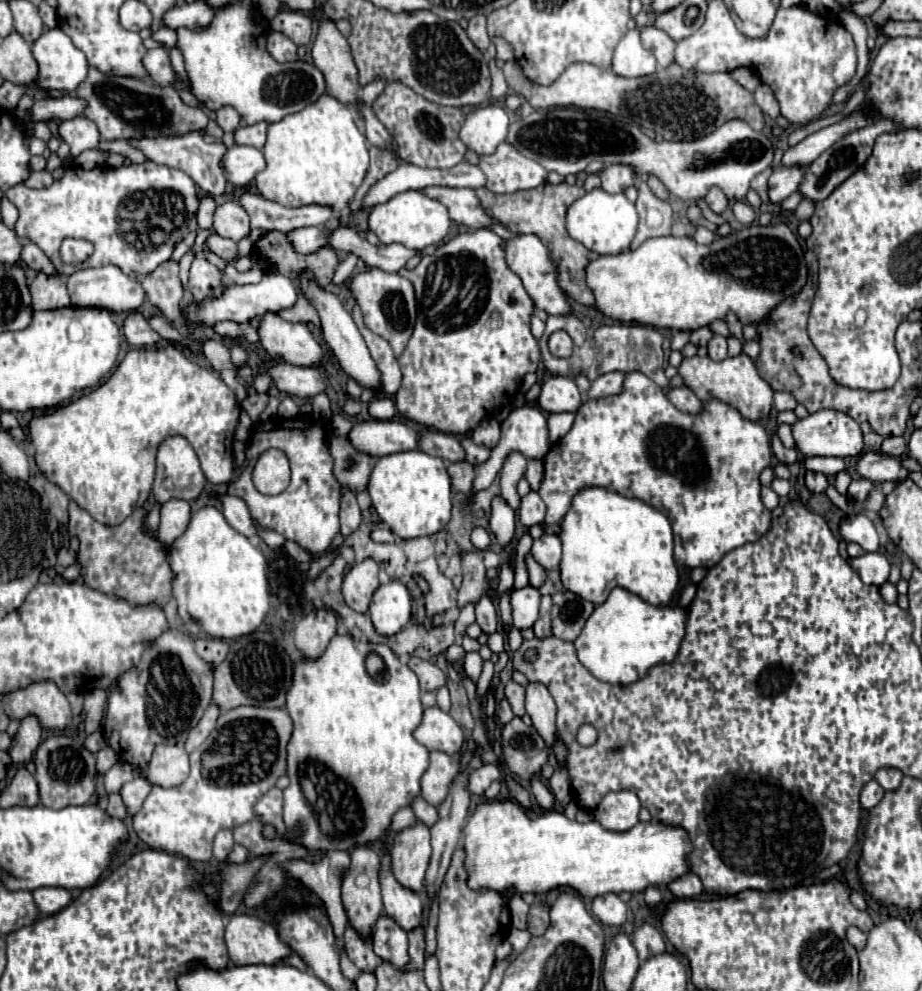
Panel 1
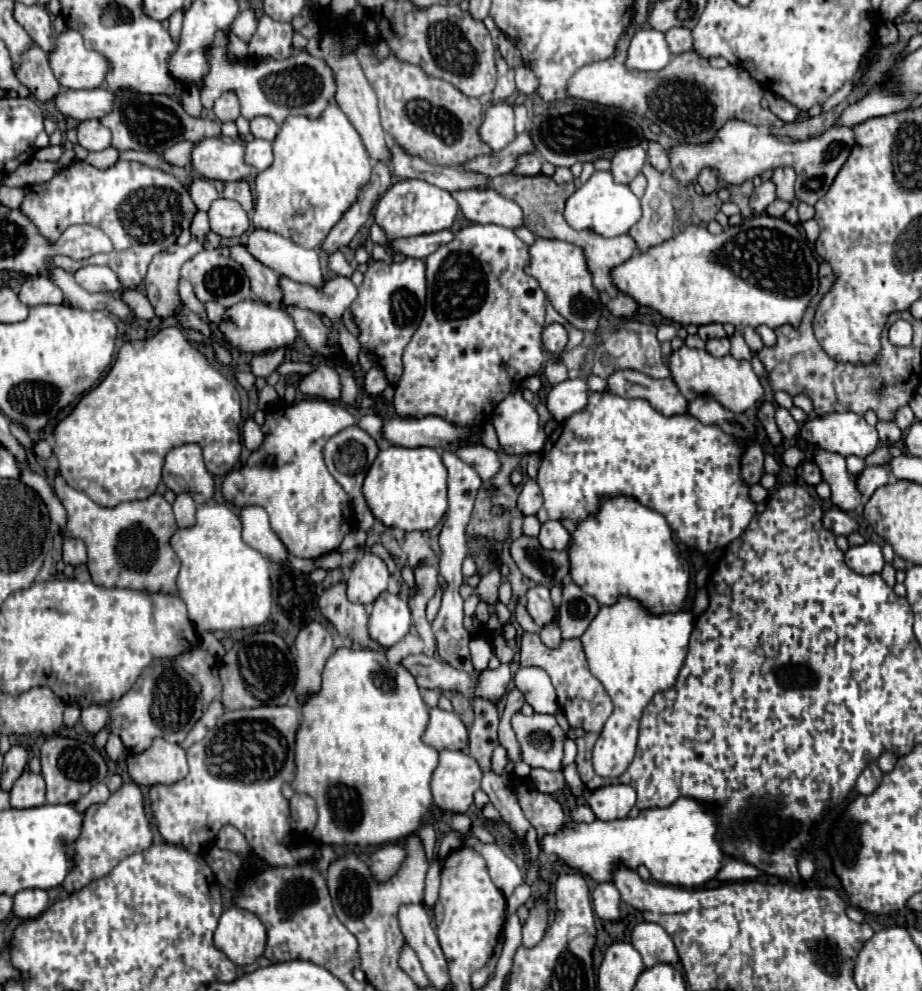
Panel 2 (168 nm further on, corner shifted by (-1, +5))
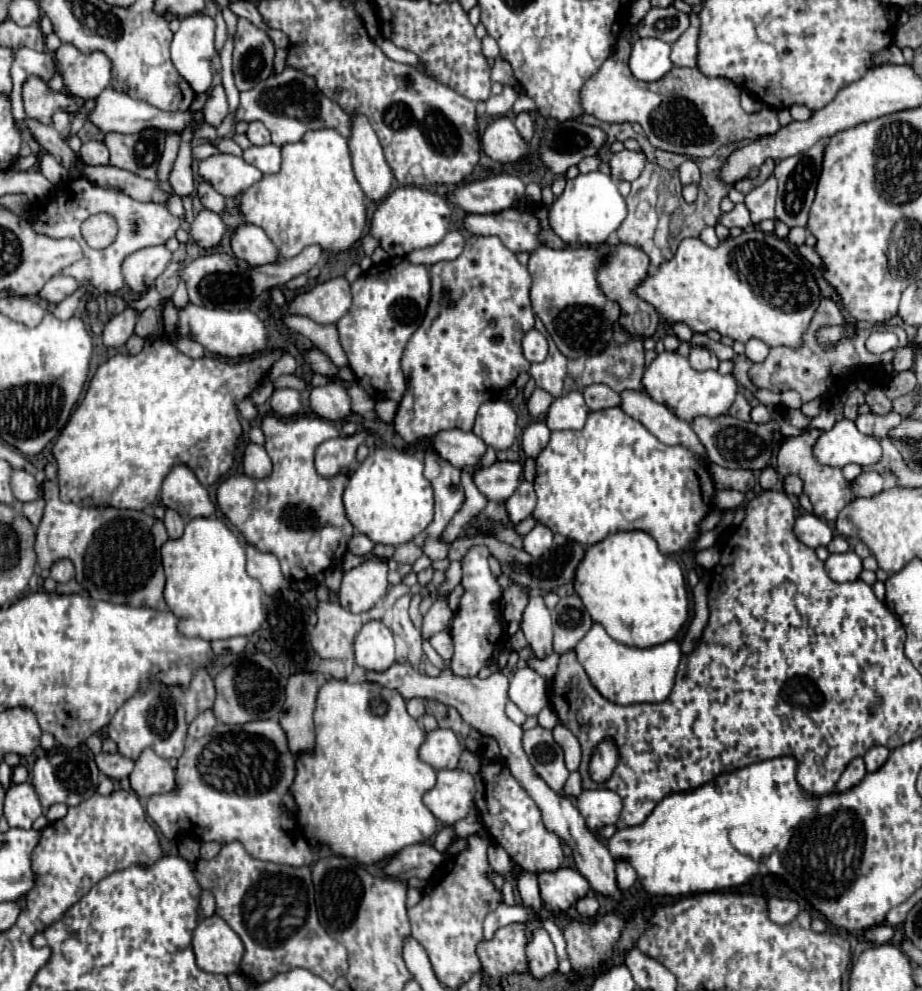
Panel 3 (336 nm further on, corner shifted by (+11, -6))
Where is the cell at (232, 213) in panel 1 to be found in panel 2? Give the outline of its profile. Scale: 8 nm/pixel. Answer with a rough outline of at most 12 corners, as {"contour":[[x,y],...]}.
{"contour":[[218,198],[208,210],[210,230],[238,238],[248,216],[236,200]]}

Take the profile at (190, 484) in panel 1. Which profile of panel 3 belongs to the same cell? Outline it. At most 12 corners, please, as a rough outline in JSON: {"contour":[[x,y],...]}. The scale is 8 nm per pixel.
{"contour":[[174,465],[160,489],[162,503],[184,521],[208,517],[214,505],[186,465]]}

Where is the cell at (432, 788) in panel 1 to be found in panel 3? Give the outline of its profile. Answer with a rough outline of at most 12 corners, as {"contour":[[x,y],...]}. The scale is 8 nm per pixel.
{"contour":[[440,769],[424,803],[444,825],[472,807],[468,771]]}

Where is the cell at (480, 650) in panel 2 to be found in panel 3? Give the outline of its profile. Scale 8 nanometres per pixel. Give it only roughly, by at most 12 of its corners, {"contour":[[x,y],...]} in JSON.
{"contour":[[488,549],[462,559],[452,621],[454,675],[478,675],[500,649],[500,585]]}

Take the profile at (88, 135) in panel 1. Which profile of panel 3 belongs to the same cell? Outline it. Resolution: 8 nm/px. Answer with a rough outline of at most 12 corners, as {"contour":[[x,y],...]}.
{"contour":[[86,141],[80,157],[88,165],[106,165],[110,153],[102,141]]}

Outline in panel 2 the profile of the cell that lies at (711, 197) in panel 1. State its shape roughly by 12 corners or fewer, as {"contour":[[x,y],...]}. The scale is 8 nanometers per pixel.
{"contour":[[702,168],[698,184],[704,194],[718,190],[716,174],[710,168]]}

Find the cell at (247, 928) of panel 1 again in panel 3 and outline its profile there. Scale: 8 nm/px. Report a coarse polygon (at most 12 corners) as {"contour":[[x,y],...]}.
{"contour":[[218,915],[198,923],[198,967],[230,975],[244,957],[242,939]]}

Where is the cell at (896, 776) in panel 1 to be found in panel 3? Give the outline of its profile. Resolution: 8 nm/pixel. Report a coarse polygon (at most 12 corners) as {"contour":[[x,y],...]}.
{"contour":[[872,747],[864,755],[866,771],[878,771],[890,749],[886,747]]}

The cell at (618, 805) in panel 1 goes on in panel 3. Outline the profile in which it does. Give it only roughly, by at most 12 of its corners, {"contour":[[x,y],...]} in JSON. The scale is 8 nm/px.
{"contour":[[610,789],[582,791],[576,807],[596,831],[616,823],[622,799]]}

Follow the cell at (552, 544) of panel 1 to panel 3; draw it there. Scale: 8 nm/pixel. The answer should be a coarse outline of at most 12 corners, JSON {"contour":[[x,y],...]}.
{"contour":[[536,525],[524,537],[524,549],[542,557],[552,545],[552,531]]}

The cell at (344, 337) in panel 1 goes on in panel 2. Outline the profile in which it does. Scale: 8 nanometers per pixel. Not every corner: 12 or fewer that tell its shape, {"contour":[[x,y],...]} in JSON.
{"contour":[[254,230],[246,248],[294,282],[324,282],[320,250],[270,230]]}

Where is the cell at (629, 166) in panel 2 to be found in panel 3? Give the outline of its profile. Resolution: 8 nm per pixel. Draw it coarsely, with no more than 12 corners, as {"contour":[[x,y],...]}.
{"contour":[[620,151],[610,157],[614,181],[634,181],[646,165],[644,153]]}

